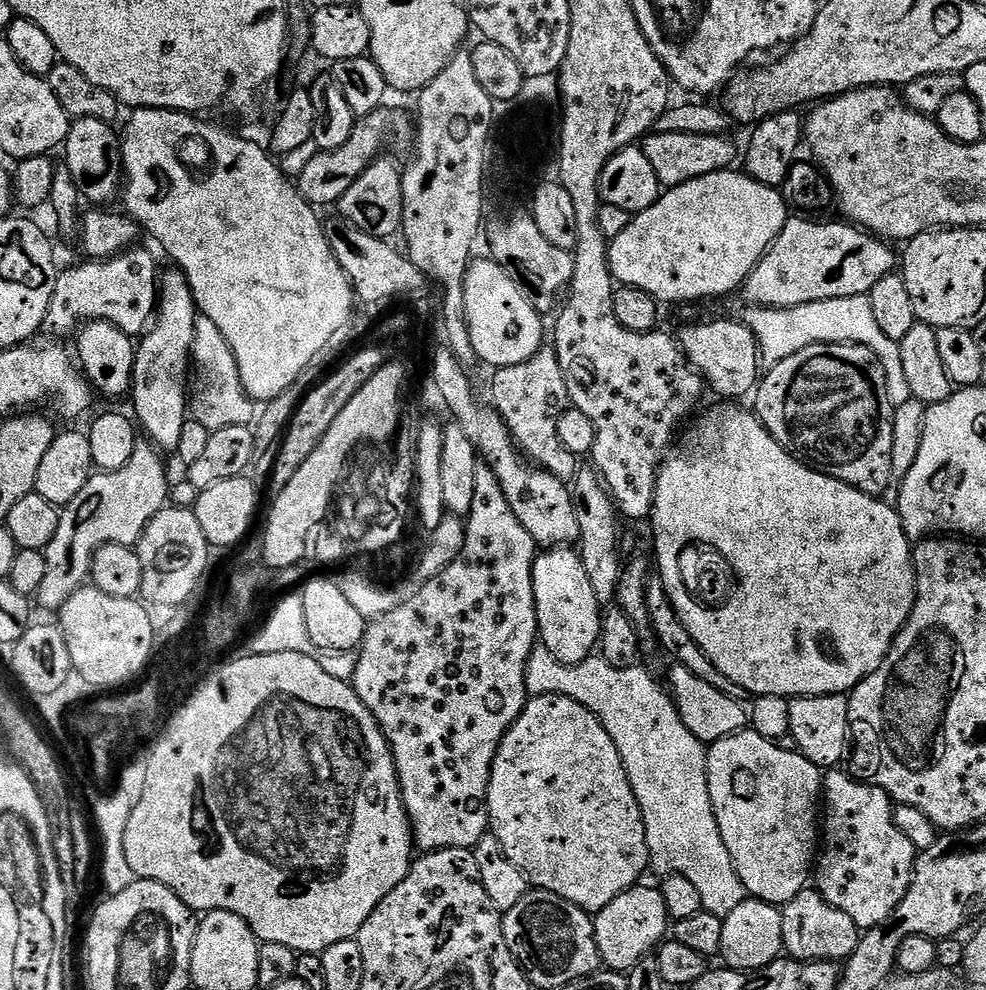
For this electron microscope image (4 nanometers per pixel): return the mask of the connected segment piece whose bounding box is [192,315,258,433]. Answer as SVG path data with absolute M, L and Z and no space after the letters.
M197 315L196 337L192 347L192 358L195 371L200 371L200 412L198 418L208 427L208 431L217 432L226 426L251 425L258 416L258 404L246 395L242 386L242 378L238 374L238 362L234 358L234 350L230 350L230 342L210 322L210 318Z

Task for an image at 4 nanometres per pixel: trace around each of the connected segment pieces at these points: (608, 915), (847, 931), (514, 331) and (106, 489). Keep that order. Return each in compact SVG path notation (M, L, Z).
M640 887L628 888L601 912L595 913L596 945L605 969L625 974L631 972L639 960L651 957L669 935L670 917L659 887Z
M819 891L800 892L782 908L782 934L784 935L784 952L794 960L830 960L843 962L854 954L862 930L842 910L830 906L821 898Z
M491 258L485 260L473 259L468 266L468 273L464 279L466 290L466 322L470 326L470 342L472 343L473 357L484 364L489 364L489 369L495 370L506 366L518 366L530 358L534 358L545 347L544 320L545 317L522 294L520 287L510 278L507 267L496 263Z
M151 442L137 443L134 454L130 454L130 462L122 466L122 470L113 472L97 471L88 479L86 486L78 493L74 502L63 505L58 522L58 530L48 547L43 549L46 558L46 579L42 586L36 591L34 600L37 605L44 608L58 610L79 588L85 587L86 581L92 574L92 563L94 554L102 546L107 544L127 544L129 546L139 545L144 528L152 519L165 508L170 500L170 479L168 480L168 468L164 465L165 457L161 449Z

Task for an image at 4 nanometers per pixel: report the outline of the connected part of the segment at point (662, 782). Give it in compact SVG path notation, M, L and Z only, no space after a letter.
M537 646L532 649L526 666L526 686L529 697L558 694L574 698L574 702L586 706L586 710L600 719L606 734L610 734L610 738L614 738L614 746L618 746L630 786L638 798L646 826L651 871L660 872L661 877L690 878L698 894L702 894L704 911L723 918L744 901L746 893L714 818L708 789L708 748L698 738L694 738L690 730L686 730L676 709L676 701L666 691L665 685L660 685L646 669L640 667L610 666L610 662L606 662L599 654L590 655L577 664L563 664L554 658L554 654L550 654L550 650Z

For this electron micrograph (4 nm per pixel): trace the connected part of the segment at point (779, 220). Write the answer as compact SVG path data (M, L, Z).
M725 170L714 174L706 174L702 178L694 178L690 182L680 184L677 188L667 189L657 198L654 206L650 206L644 212L635 213L630 226L626 226L626 231L623 234L618 234L618 238L610 241L608 245L608 261L610 262L612 279L620 286L634 286L635 288L646 290L646 294L650 294L657 302L663 302L665 305L667 305L666 303L684 304L687 300L708 300L711 296L724 296L727 292L734 291L735 288L737 291L744 281L748 279L748 275L752 273L754 266L758 266L760 259L768 253L768 247L775 242L778 234L782 234L782 226L790 219L788 210L790 211L790 204L785 199L781 189L762 186L762 182L758 182L743 171Z

